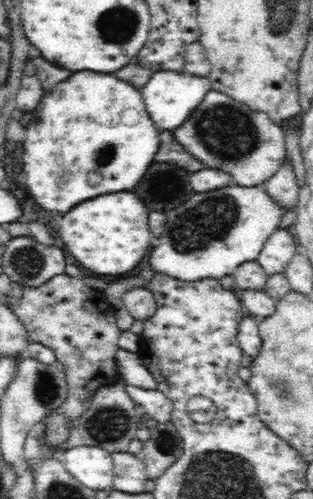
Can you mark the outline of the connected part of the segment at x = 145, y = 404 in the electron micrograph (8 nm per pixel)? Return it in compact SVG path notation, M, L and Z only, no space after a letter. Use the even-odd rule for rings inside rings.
M129 385L126 386L126 392L137 406L143 408L145 413L151 416L151 419L157 420L158 423L171 419L173 404L158 388L145 389Z

